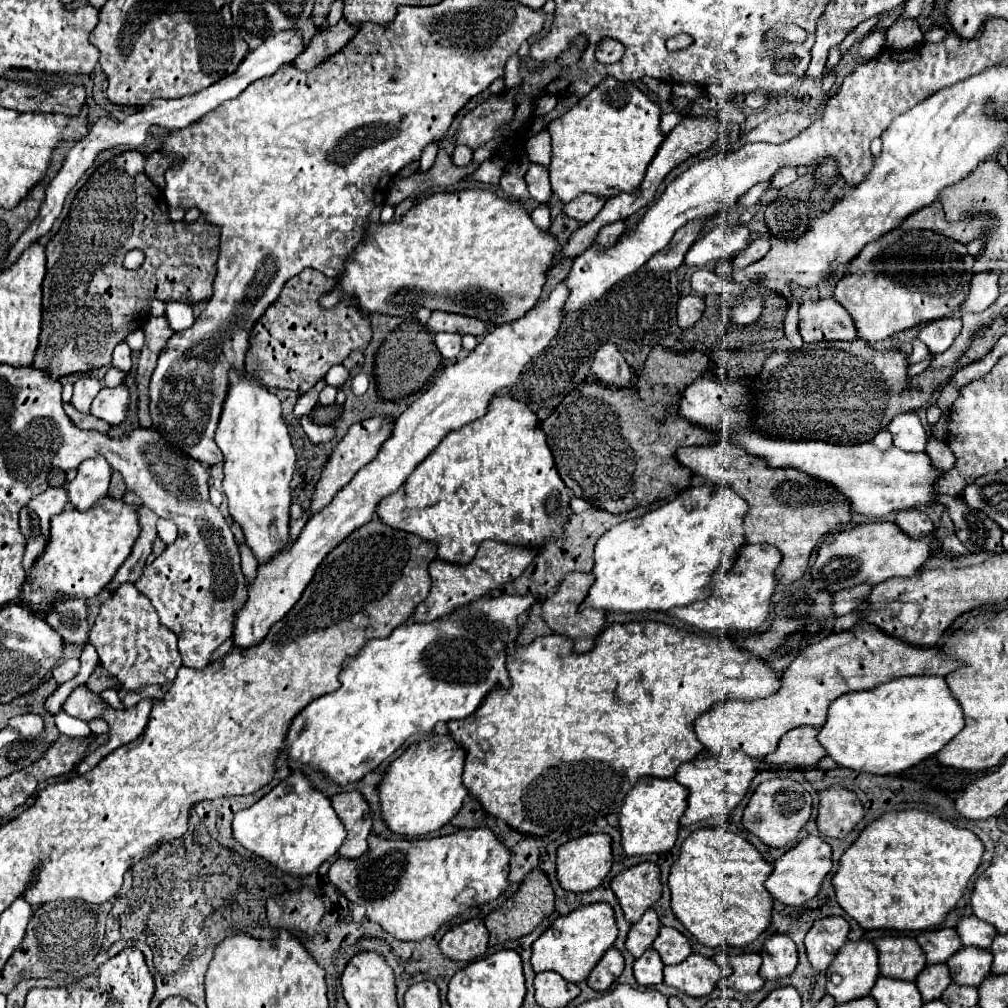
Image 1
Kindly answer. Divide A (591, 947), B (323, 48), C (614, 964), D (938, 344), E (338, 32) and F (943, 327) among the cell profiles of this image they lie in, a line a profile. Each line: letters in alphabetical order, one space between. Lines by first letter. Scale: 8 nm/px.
A
B E
C
D F

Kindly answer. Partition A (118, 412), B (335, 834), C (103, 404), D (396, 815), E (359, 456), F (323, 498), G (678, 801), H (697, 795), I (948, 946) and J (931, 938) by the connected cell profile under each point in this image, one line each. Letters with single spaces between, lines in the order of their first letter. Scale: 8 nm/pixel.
A C
B
D
E F
G
H
I J

